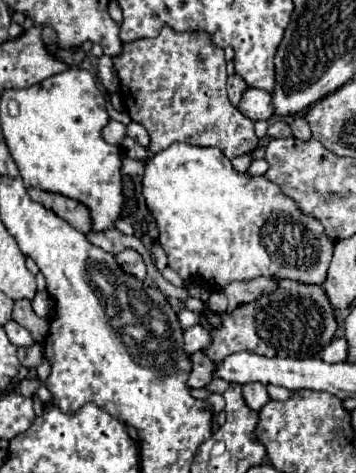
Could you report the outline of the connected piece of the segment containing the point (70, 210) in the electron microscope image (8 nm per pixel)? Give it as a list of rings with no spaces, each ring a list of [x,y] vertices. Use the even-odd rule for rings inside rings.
[[[27,188],[27,194],[31,200],[43,204],[47,210],[55,212],[59,218],[69,222],[75,230],[79,230],[83,234],[87,234],[91,230],[91,214],[83,204],[79,204],[71,198],[65,198],[61,194],[43,192],[39,188]]]

